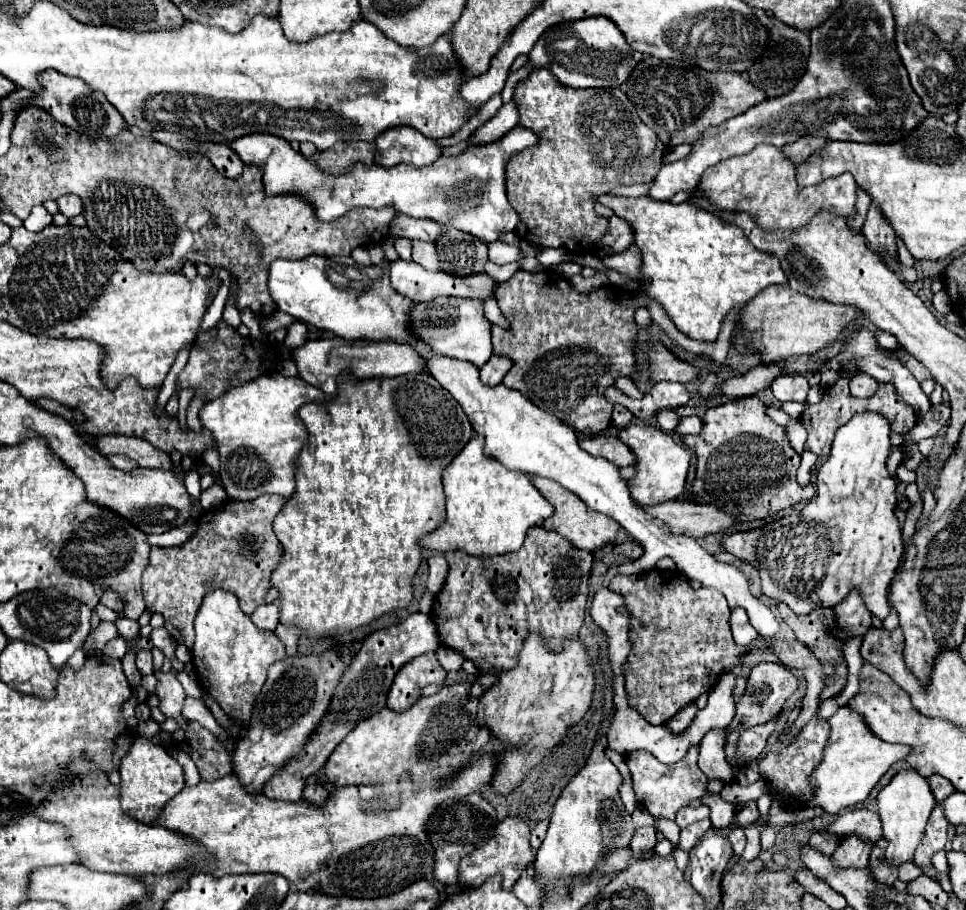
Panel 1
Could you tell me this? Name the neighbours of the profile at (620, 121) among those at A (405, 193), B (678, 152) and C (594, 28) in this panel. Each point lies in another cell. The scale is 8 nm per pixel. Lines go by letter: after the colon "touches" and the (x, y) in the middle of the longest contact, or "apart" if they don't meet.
A: touches (505, 170)
B: touches (663, 155)
C: touches (574, 87)

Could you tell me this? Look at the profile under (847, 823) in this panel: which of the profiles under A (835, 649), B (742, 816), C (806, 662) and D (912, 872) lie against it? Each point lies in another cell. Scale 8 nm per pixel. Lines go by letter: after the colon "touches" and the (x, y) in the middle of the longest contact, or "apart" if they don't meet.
A: apart
B: apart
C: apart
D: apart

